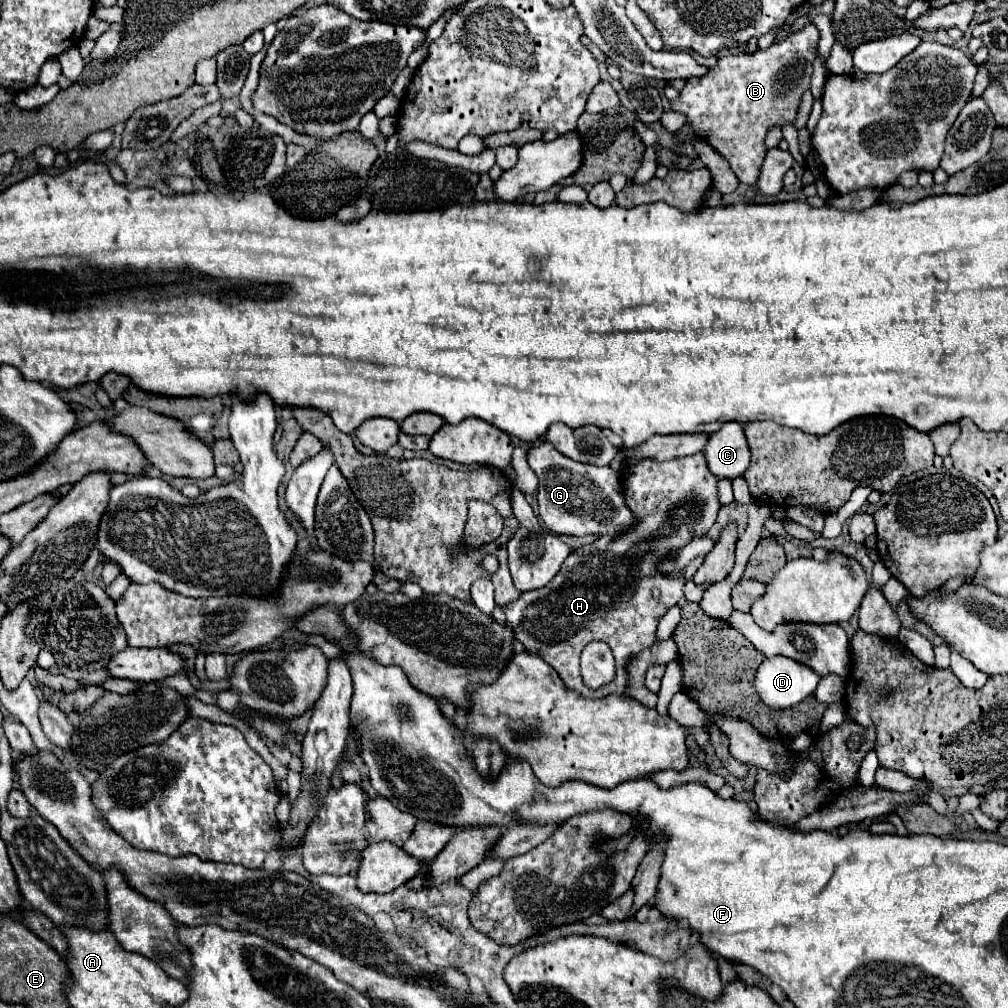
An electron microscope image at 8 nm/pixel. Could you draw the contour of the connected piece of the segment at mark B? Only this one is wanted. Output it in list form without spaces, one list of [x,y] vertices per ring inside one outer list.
[[[809,23],[769,49],[757,49],[753,55],[721,57],[705,77],[689,77],[679,99],[669,105],[687,117],[693,135],[707,141],[729,161],[741,183],[755,185],[767,153],[767,131],[793,123],[801,97],[809,89],[817,43],[819,29]]]

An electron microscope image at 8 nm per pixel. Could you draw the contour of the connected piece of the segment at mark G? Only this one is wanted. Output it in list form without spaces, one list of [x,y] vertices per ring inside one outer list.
[[[543,441],[529,449],[529,465],[539,477],[539,515],[547,529],[557,535],[611,535],[617,537],[635,525],[635,515],[625,505],[623,487],[617,483],[617,473],[609,467],[595,467],[563,457]]]

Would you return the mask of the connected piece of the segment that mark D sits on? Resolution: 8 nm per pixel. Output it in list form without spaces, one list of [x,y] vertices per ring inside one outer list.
[[[769,657],[757,671],[755,687],[765,705],[773,709],[793,707],[813,695],[819,683],[817,673],[787,657]]]

